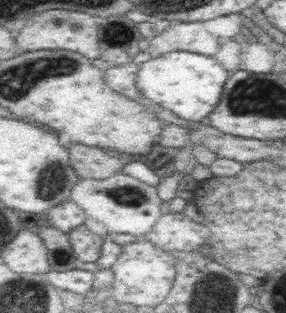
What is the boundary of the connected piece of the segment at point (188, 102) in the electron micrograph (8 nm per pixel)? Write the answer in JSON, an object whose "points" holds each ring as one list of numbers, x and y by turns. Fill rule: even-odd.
{"points":[[178,52,178,64,174,62,174,54,164,54,164,56,172,56,172,64,170,64,170,72,162,74,162,64,154,60,150,62,150,66,137,67,136,86,140,88,142,96,148,100,156,100,162,102,162,106,166,110,170,110,172,114,187,121,202,121,204,116,210,114,210,110,214,110,214,106,218,104,218,98,221,98,222,86,230,76,228,72,220,66,220,62,202,56,202,54,190,54,190,52]]}

